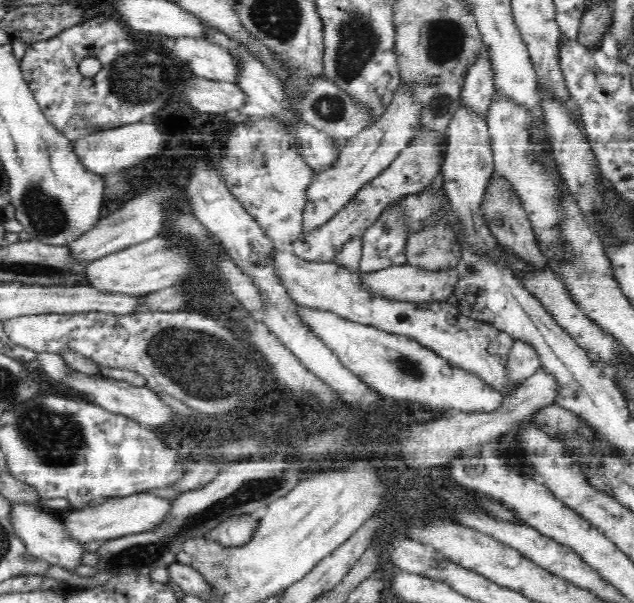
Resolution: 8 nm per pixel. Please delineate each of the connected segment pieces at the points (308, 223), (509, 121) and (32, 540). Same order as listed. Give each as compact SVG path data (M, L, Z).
M401 86L392 104L386 109L385 116L377 124L370 125L368 129L346 140L334 165L318 173L308 187L302 233L309 233L324 226L333 216L336 216L337 212L347 206L361 187L376 179L392 164L396 156L410 143L412 128L417 119L416 114L418 109L414 109L414 105L411 104Z
M495 96L486 123L495 174L500 178L504 177L514 189L515 196L518 197L526 216L531 220L535 234L540 235L541 242L545 242L544 246L540 246L543 251L545 246L554 243L554 232L551 232L551 227L558 222L558 205L551 200L554 198L554 188L551 186L551 178L548 177L547 170L544 170L542 165L538 164L538 160L535 160L537 152L531 142L531 130L527 126L528 117L526 109L520 105L510 104L510 101L500 101Z
M38 502L12 503L9 515L12 530L25 542L28 552L35 554L37 558L46 561L50 565L58 564L71 571L73 567L79 564L79 559L83 554L82 544L66 537L66 533L62 532L62 525L59 524L59 520L52 518L43 509L44 507L40 506Z

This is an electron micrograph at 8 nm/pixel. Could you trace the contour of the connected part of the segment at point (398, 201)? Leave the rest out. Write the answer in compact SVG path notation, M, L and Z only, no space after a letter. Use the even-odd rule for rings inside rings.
M404 197L392 198L379 212L378 218L374 218L374 222L366 227L362 234L363 253L359 264L359 272L370 273L389 269L393 266L406 265L405 248L411 235L411 230L409 211L405 210Z

